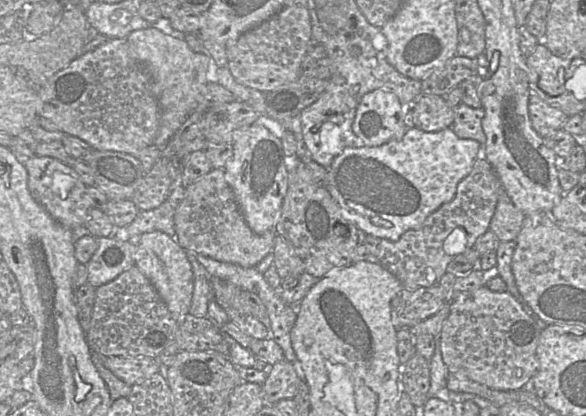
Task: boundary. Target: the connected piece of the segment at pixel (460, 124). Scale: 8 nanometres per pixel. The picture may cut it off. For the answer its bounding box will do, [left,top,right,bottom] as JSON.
[452,103,486,159]

